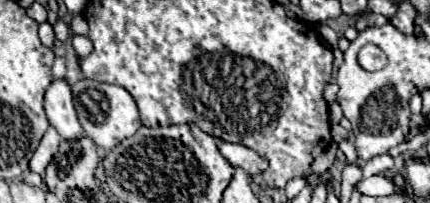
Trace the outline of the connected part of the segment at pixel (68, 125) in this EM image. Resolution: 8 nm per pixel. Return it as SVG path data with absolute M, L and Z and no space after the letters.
M65 79L53 81L51 87L45 93L45 113L51 123L51 127L57 129L61 139L65 141L77 141L85 135L83 127L79 125L79 119L75 115L73 99L71 99L71 87Z

